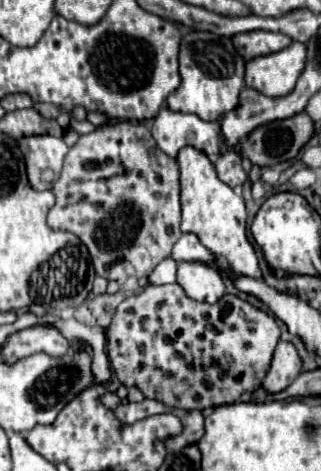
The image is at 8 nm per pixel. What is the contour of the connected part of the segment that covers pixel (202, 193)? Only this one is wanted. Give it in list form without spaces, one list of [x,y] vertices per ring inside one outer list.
[[[182,147],[176,155],[180,167],[180,201],[182,201],[182,225],[184,233],[194,233],[216,257],[226,257],[228,267],[236,275],[250,275],[262,279],[258,269],[258,257],[247,237],[246,207],[244,199],[222,183],[216,175],[212,161],[194,147]]]

